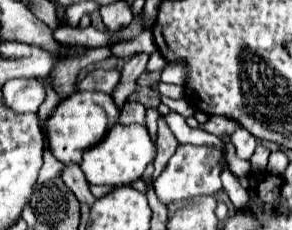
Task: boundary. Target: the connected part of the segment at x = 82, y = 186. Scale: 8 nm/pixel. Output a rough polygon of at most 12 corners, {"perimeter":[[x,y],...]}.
{"perimeter":[[65,165],[61,179],[81,203],[93,205],[95,197],[79,165]]}

